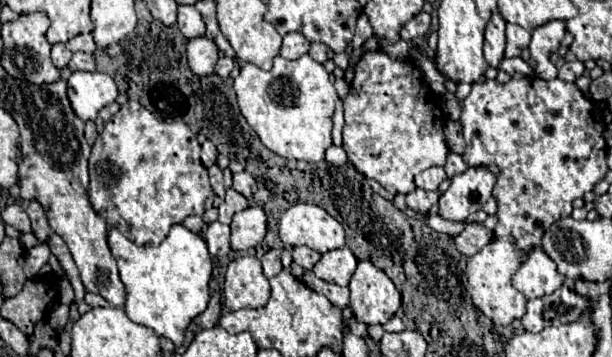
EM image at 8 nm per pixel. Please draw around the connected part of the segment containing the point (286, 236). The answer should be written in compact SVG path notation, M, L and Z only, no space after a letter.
M296 203L280 217L280 239L284 245L306 245L318 253L344 247L344 227L322 207Z

